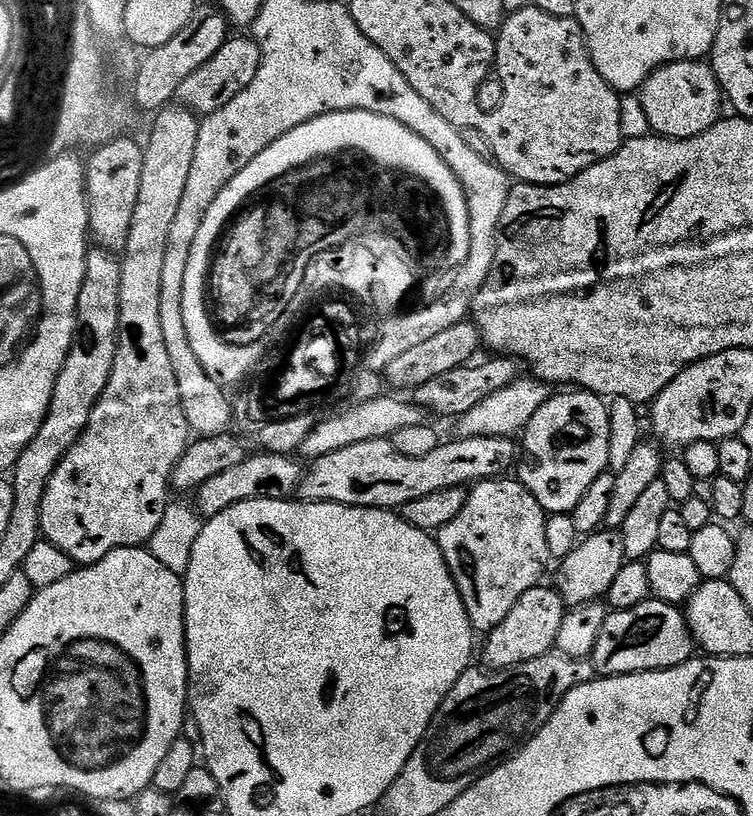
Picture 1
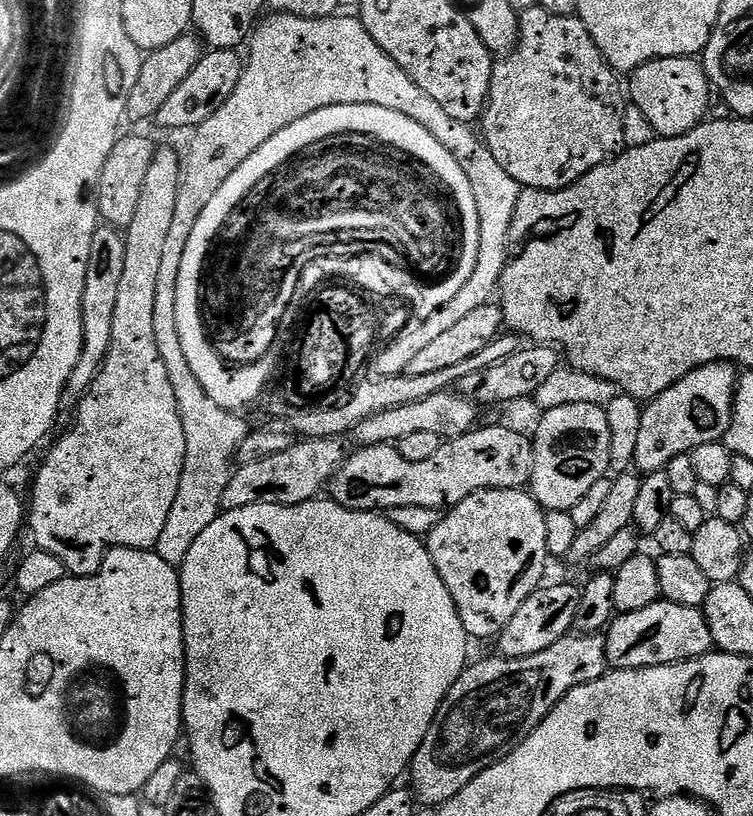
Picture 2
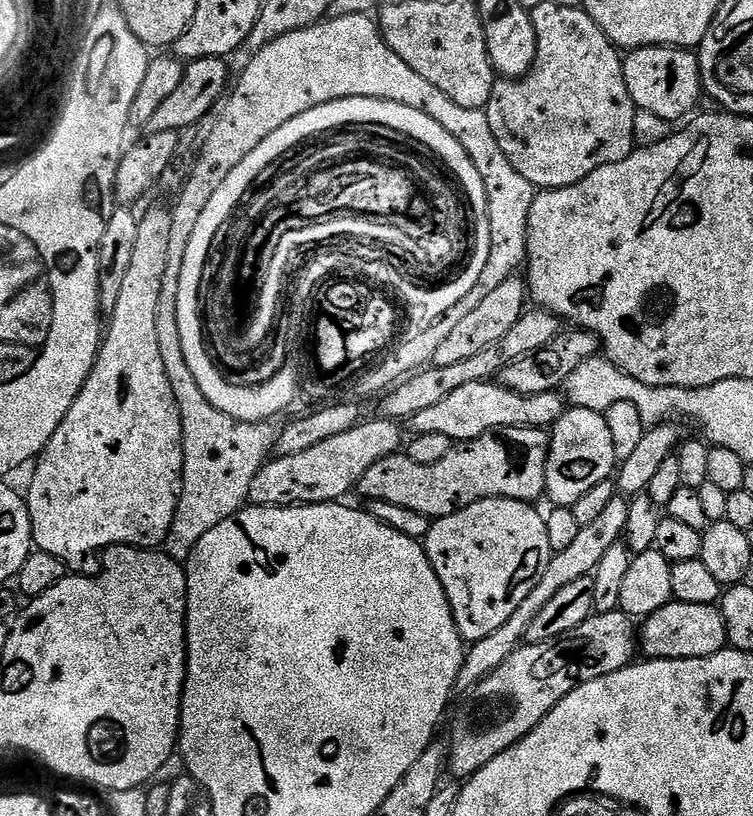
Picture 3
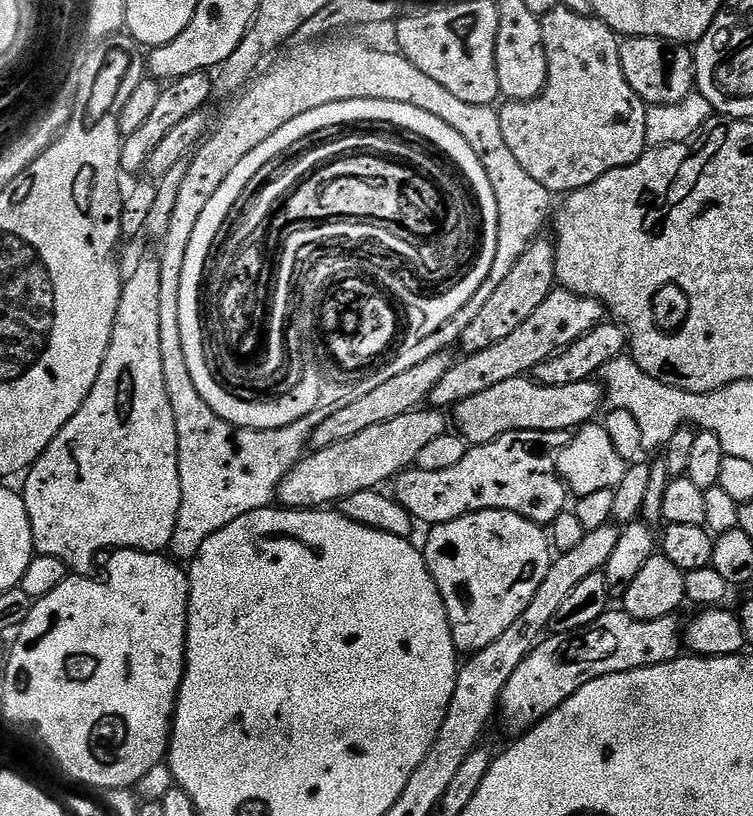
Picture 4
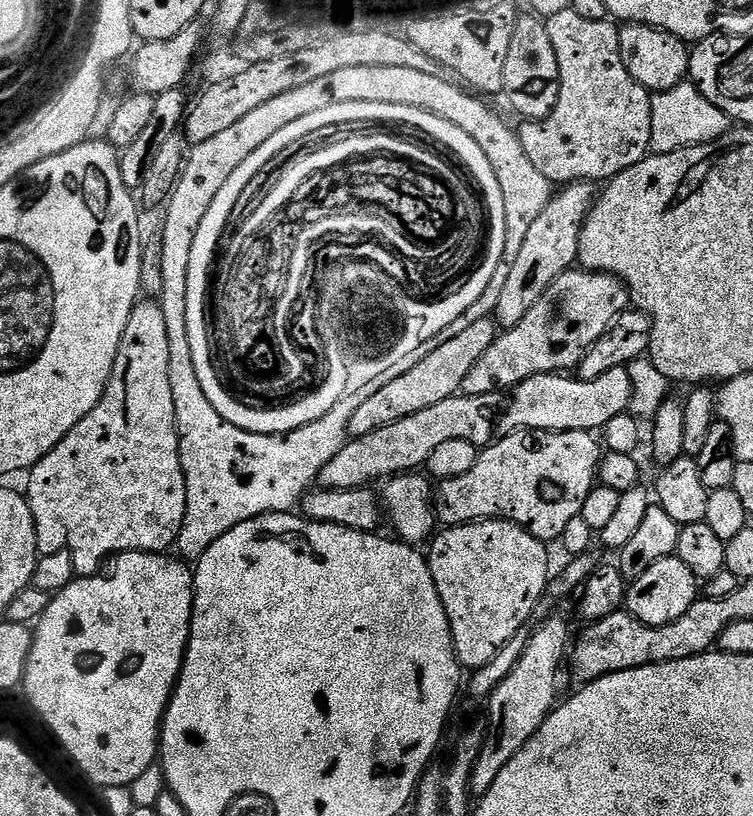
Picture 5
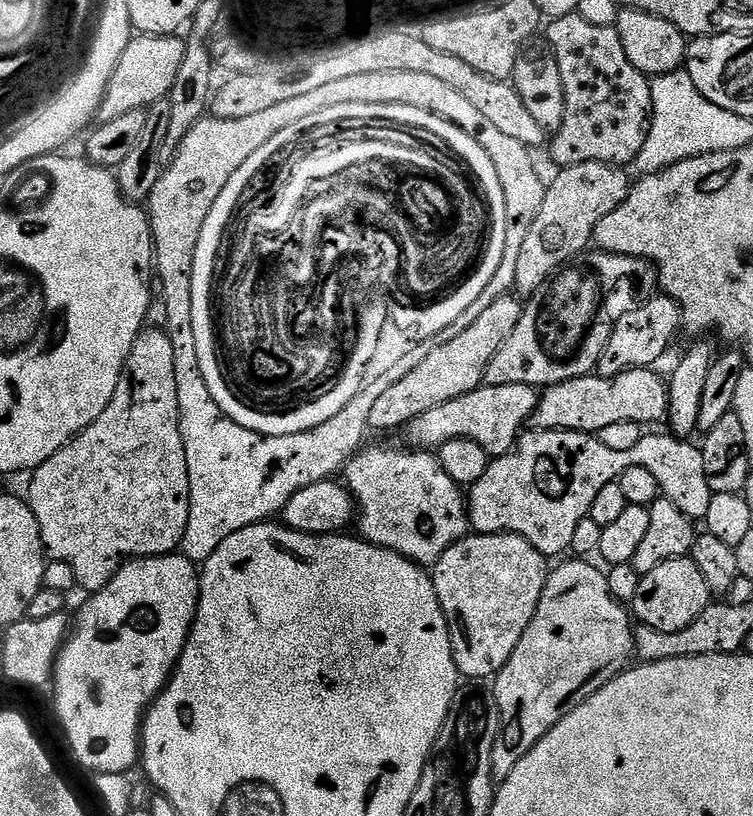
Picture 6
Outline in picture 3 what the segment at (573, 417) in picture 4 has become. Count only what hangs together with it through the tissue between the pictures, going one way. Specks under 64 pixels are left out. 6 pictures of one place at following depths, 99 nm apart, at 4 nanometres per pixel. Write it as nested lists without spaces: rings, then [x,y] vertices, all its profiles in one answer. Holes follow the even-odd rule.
[[[470,382],[467,386],[462,386],[459,390],[454,390],[450,398],[442,398],[442,402],[437,402],[434,406],[429,406],[426,410],[418,410],[418,414],[412,417],[410,427],[415,435],[444,434],[453,442],[463,442],[482,438],[487,432],[496,432],[499,428],[543,428],[551,429],[556,424],[561,415],[566,411],[566,401],[559,391],[538,394],[537,396],[523,396],[514,390],[504,388],[498,382]]]

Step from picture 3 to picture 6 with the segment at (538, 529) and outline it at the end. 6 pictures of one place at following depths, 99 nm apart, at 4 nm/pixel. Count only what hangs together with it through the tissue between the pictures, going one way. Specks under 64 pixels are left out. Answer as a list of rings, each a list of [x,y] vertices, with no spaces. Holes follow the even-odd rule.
[[[513,532],[463,536],[431,565],[432,585],[446,614],[456,671],[461,677],[469,676],[472,679],[469,681],[484,682],[480,680],[495,677],[502,666],[506,666],[510,654],[514,654],[514,646],[518,646],[522,634],[526,634],[526,626],[530,626],[534,610],[538,610],[549,571],[549,557],[534,550],[526,538]]]

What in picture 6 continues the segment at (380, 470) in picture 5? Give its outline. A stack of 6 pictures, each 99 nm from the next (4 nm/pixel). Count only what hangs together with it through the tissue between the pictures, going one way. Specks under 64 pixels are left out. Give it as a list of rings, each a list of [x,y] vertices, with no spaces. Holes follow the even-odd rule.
[[[525,384],[481,386],[470,394],[462,394],[462,398],[454,398],[454,402],[442,402],[442,406],[426,410],[426,414],[418,414],[418,418],[406,425],[407,443],[416,450],[437,450],[451,439],[468,439],[476,442],[489,457],[504,456],[515,449],[518,437],[525,431],[536,408],[537,399],[537,389]]]

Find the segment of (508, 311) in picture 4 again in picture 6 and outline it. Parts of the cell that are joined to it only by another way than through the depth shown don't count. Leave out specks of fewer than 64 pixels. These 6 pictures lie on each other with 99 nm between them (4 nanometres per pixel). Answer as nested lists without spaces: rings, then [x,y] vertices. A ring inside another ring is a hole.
[[[582,162],[578,166],[561,168],[555,173],[557,176],[550,180],[550,183],[544,189],[542,210],[538,210],[538,218],[534,218],[526,243],[518,254],[518,274],[515,291],[521,297],[533,296],[559,268],[575,260],[593,243],[598,222],[602,218],[606,218],[606,214],[618,210],[618,206],[622,206],[622,202],[626,202],[630,179],[628,180],[628,176],[624,172],[627,171],[615,164]]]

